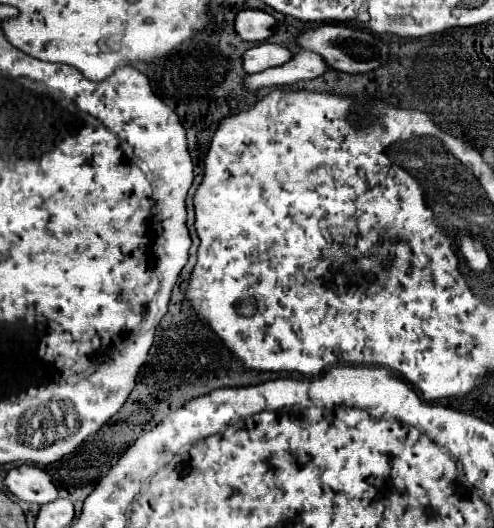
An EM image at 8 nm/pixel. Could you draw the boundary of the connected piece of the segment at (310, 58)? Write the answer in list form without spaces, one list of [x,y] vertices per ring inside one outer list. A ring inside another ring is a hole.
[[[298,52],[290,62],[276,66],[276,68],[268,68],[264,72],[258,74],[250,74],[244,80],[244,86],[250,90],[258,90],[264,86],[288,86],[300,80],[312,80],[322,76],[328,70],[326,60],[322,60],[322,56],[318,56],[316,52]]]

